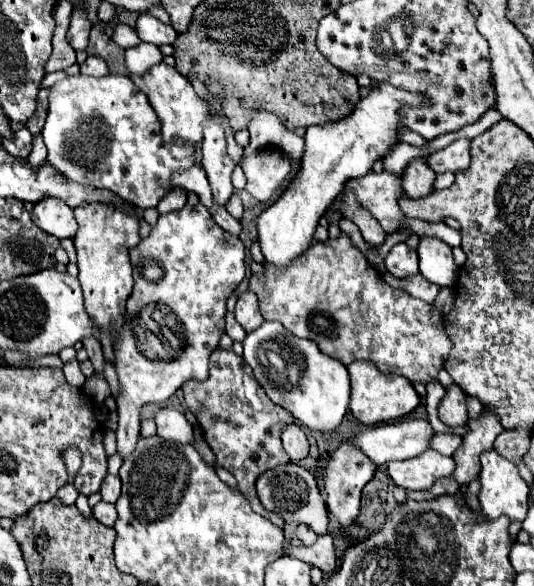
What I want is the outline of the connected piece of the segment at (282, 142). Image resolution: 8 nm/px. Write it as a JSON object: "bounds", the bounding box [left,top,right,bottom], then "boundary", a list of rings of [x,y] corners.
{"bounds":[238,108,303,166],"boundary":[[[247,108],[251,120],[247,124],[250,133],[250,141],[244,148],[243,156],[239,160],[238,165],[241,166],[243,158],[249,156],[257,148],[273,144],[277,148],[281,148],[285,154],[289,154],[293,160],[301,160],[303,156],[303,138],[297,136],[295,132],[291,132],[277,114],[273,112],[265,112],[259,108]]]}

